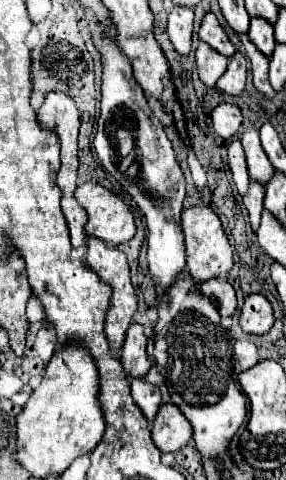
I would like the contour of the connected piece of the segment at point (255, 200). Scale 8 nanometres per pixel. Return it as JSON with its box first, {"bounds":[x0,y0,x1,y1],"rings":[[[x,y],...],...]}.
{"bounds":[243,183,265,231],"rings":[[[251,183],[247,195],[243,197],[243,203],[249,211],[249,221],[253,231],[257,231],[259,221],[261,221],[261,211],[263,211],[263,197],[265,197],[265,189],[259,183]]]}

